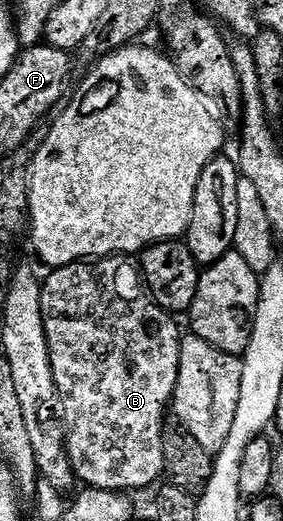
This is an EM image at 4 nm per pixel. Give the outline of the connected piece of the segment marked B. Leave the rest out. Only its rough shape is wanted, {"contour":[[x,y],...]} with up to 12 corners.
{"contour":[[127,257],[42,280],[80,484],[154,488],[181,330]]}

